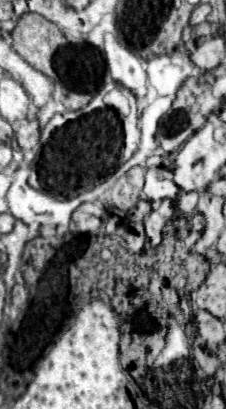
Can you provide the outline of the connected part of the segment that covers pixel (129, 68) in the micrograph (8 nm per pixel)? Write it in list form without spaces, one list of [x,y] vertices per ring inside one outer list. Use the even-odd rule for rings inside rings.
[[[110,36],[106,40],[106,62],[108,62],[110,74],[116,82],[120,82],[124,88],[132,90],[136,94],[136,98],[142,98],[146,94],[146,72],[142,68],[140,58],[134,56],[114,36]]]

